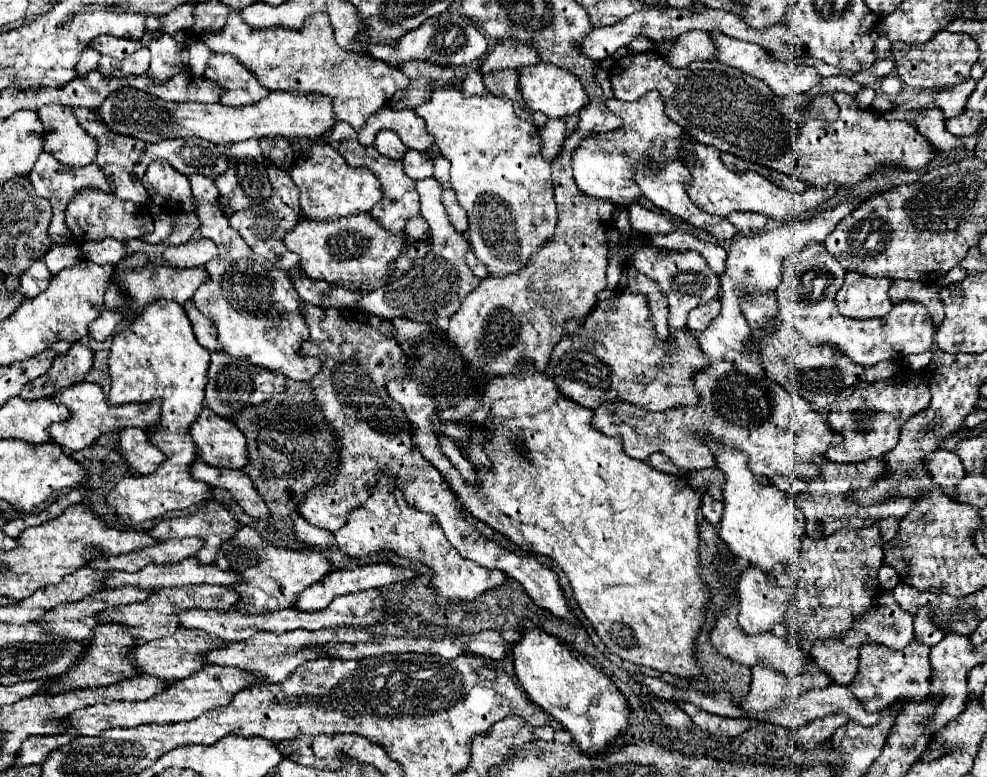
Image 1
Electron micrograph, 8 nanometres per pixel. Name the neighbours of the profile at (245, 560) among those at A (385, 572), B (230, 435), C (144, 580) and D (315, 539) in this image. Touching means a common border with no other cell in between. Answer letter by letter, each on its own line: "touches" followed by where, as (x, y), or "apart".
A: touches (310, 586)
B: apart
C: touches (232, 571)
D: touches (314, 547)

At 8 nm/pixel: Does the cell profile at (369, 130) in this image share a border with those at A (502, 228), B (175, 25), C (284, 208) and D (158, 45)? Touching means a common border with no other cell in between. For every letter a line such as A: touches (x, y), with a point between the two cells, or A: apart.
A: touches (425, 126)
B: apart
C: apart
D: apart

